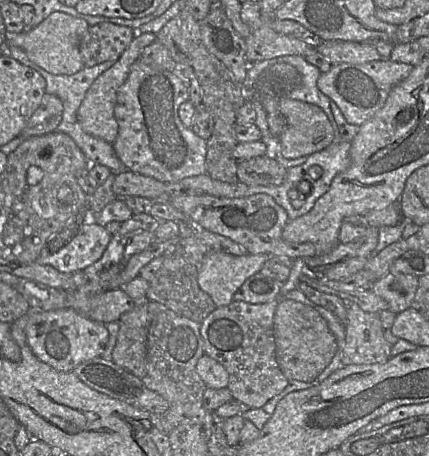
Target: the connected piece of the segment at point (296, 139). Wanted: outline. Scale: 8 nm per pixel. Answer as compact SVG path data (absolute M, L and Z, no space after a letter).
M281 97L280 112L285 119L285 128L279 138L284 158L292 159L319 152L334 140L334 130L325 112L317 105L296 99Z

